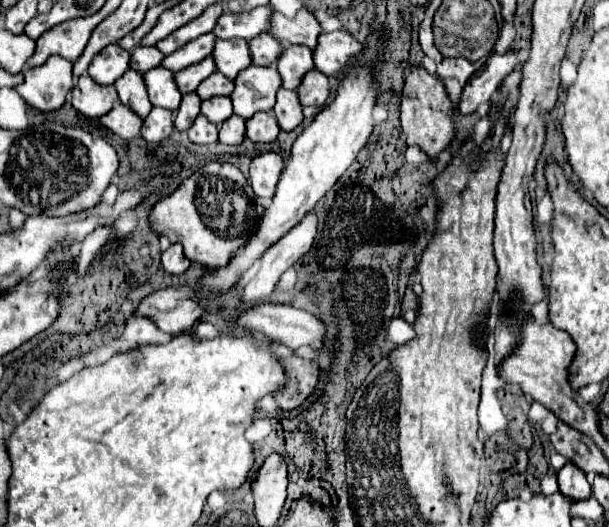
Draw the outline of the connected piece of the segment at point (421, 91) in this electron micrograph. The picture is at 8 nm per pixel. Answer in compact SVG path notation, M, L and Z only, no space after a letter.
M410 66L410 72L404 78L404 90L402 90L402 102L400 102L400 122L402 132L406 134L408 144L418 144L422 150L428 152L430 158L436 158L440 150L444 150L452 136L454 136L454 124L448 118L452 112L452 100L448 96L448 90L444 82L436 76L432 76L424 66Z

